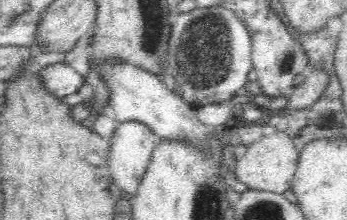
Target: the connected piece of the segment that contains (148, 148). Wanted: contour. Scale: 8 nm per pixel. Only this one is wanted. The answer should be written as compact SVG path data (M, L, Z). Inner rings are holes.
M128 120L118 126L109 140L111 144L107 156L107 165L110 176L116 186L120 187L120 190L132 196L136 192L136 184L140 182L140 178L142 178L142 174L148 166L151 153L154 151L156 144L161 142L161 139L146 124L136 122L136 120Z

